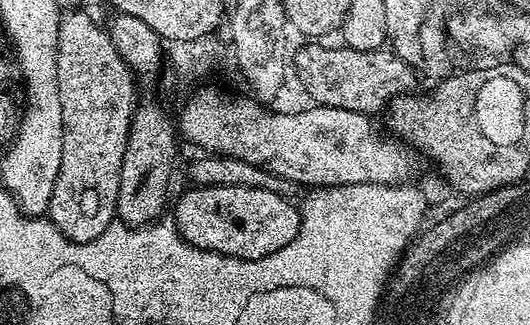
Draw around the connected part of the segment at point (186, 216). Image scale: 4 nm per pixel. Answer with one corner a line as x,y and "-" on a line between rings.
237,185
191,186
186,191
173,204
175,227
184,240
207,252
236,256
239,260
260,260
289,246
299,233
300,209
296,205
294,208
286,195

